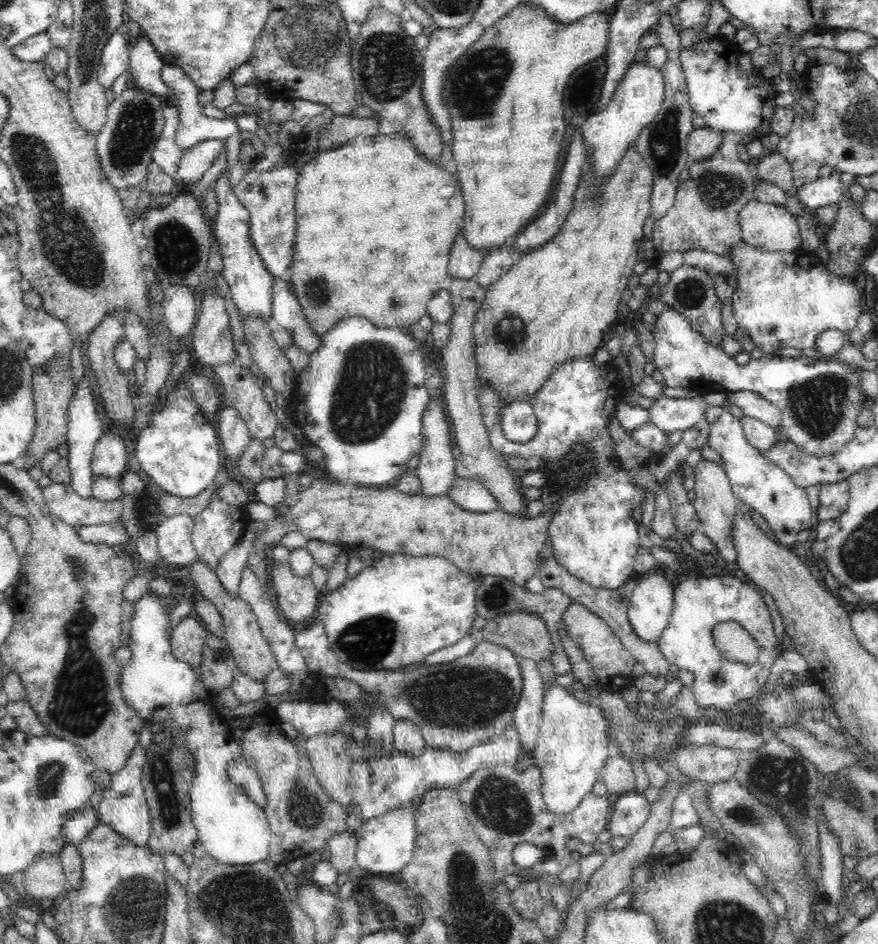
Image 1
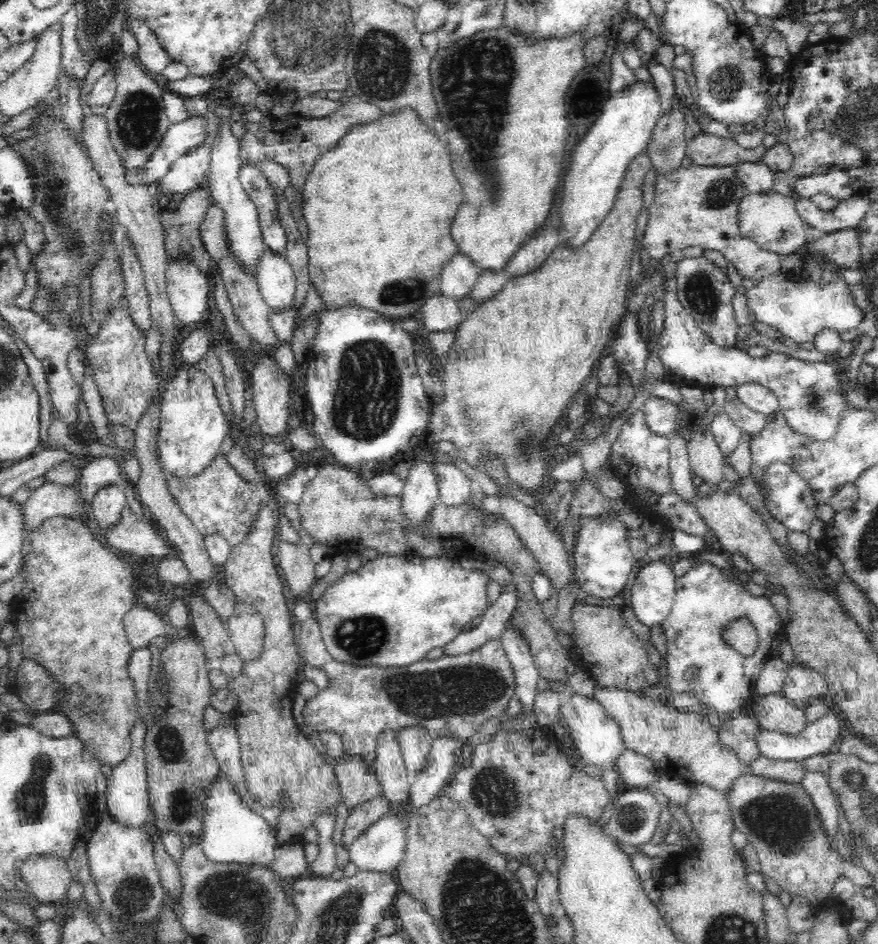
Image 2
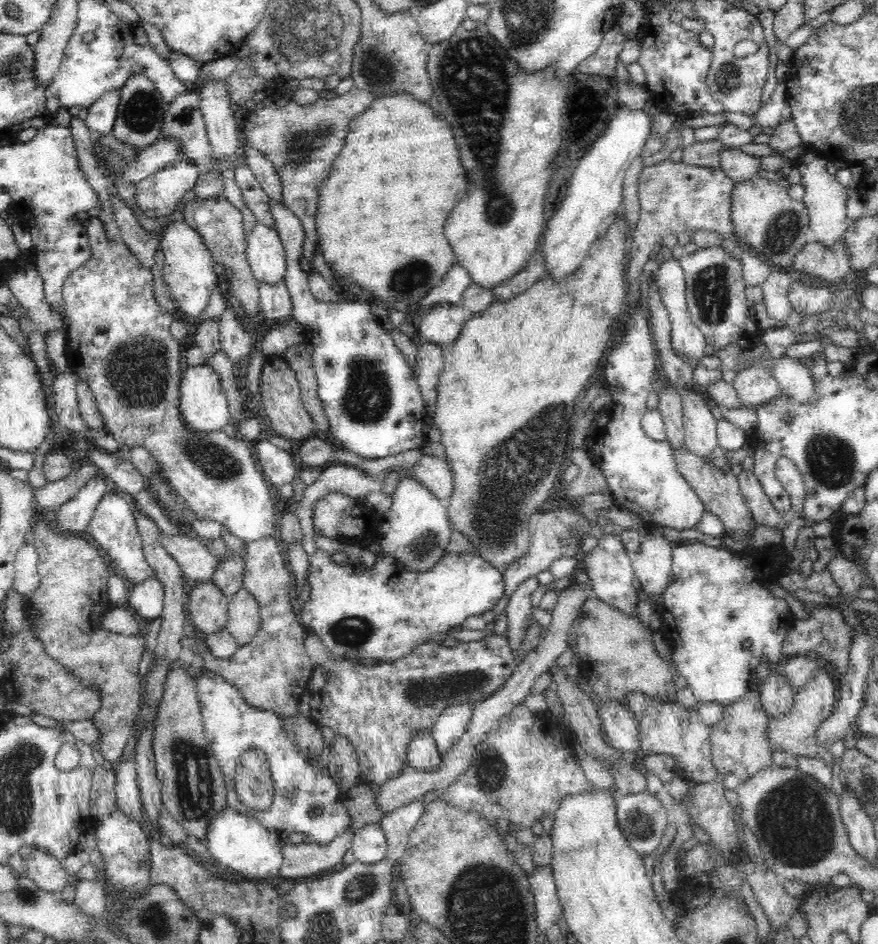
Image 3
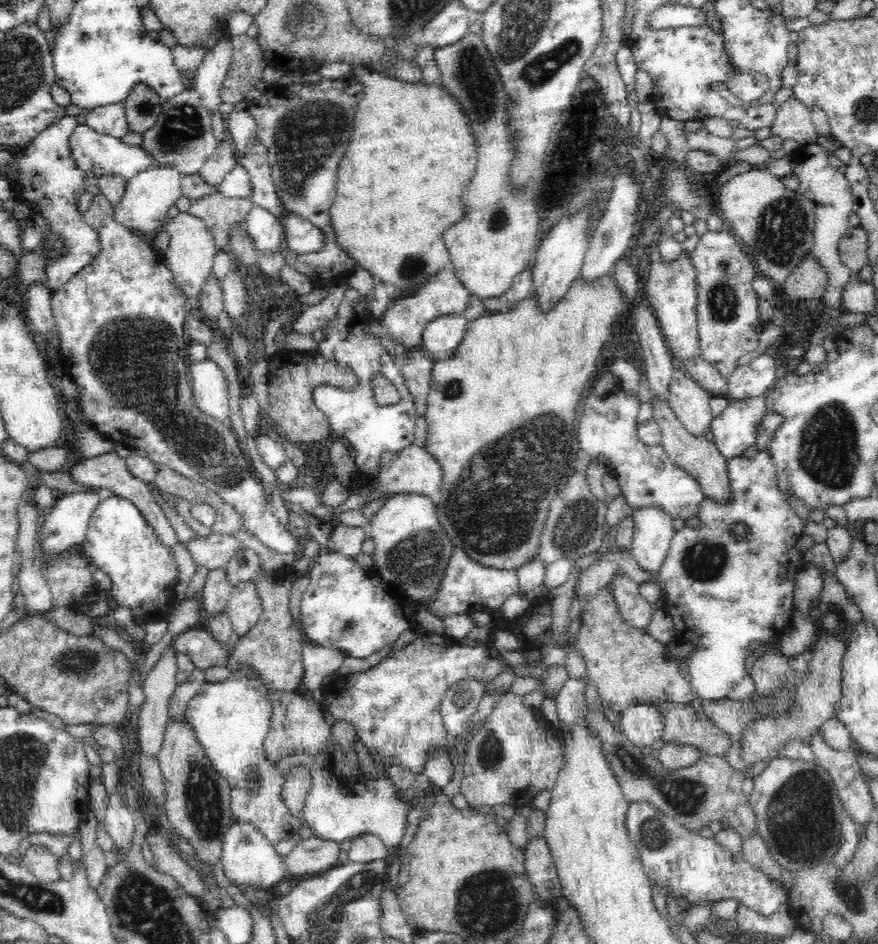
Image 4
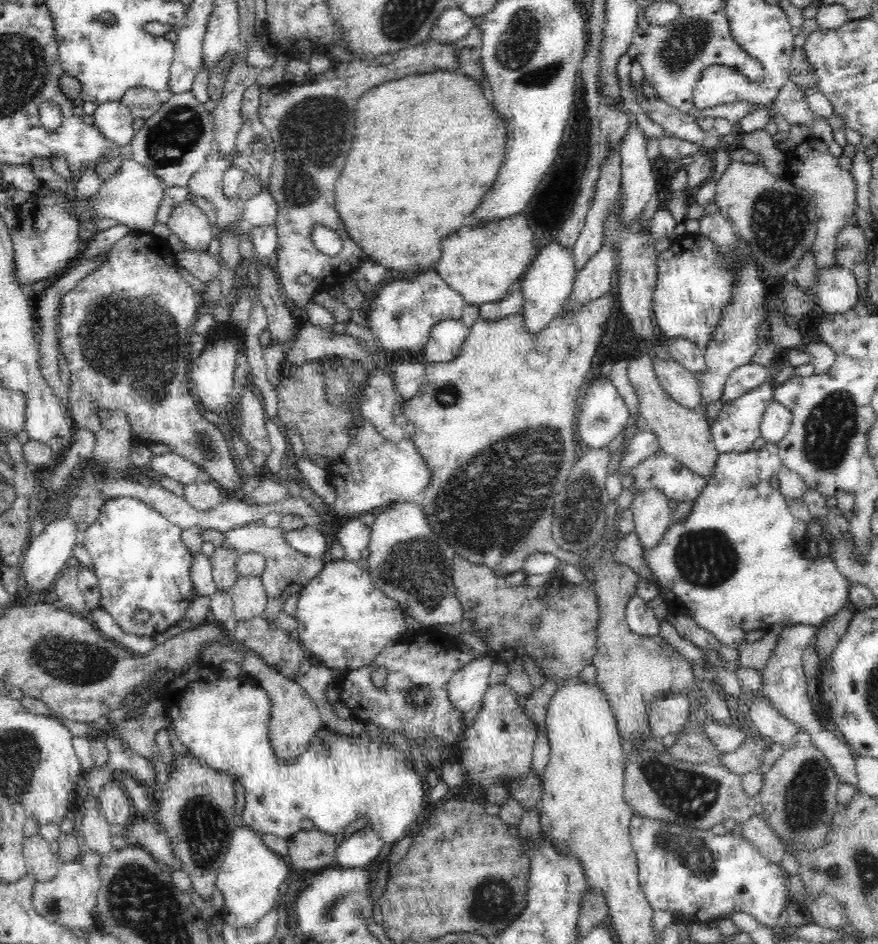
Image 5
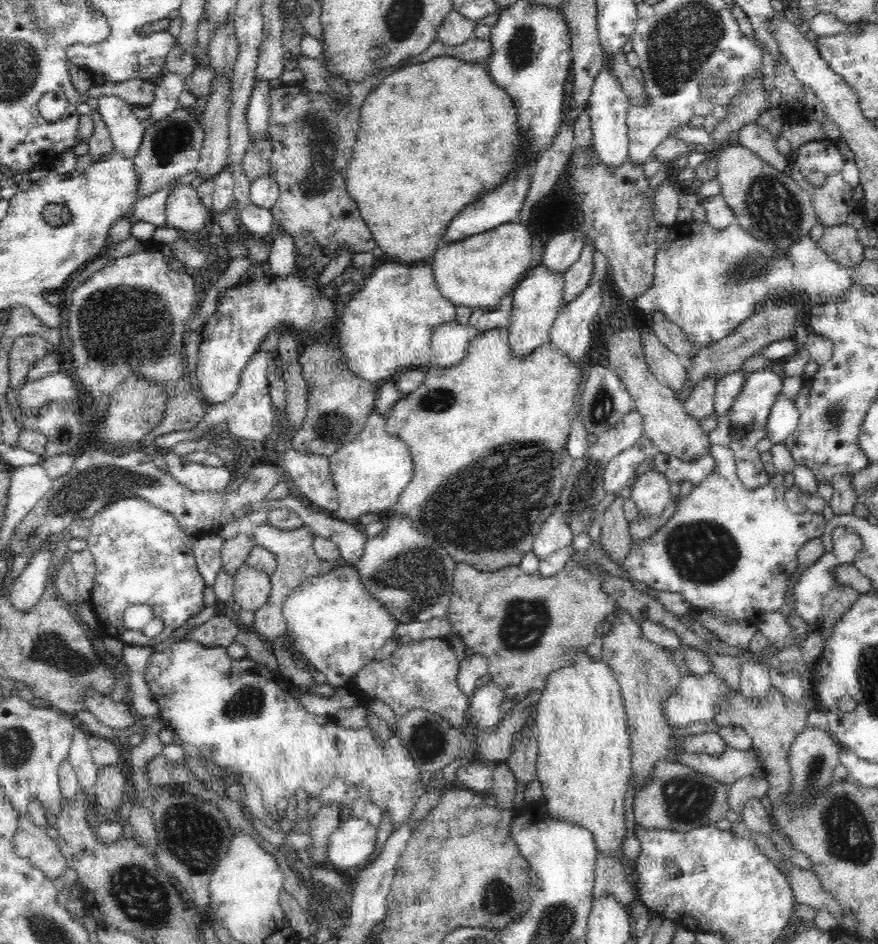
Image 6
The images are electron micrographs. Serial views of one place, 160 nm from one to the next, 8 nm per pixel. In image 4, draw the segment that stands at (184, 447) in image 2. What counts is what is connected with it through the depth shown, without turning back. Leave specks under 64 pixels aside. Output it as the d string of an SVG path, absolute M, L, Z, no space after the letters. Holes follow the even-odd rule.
M200 360L189 365L193 398L202 413L221 422L230 416L228 382L222 368L212 360Z

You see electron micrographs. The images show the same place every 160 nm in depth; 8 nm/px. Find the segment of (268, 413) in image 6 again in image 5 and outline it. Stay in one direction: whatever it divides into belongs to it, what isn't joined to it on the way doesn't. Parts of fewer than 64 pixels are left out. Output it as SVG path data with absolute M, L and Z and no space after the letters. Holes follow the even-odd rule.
M244 386L241 402L241 438L252 451L264 453L267 456L272 452L272 444L266 431L266 408L262 393L258 389Z

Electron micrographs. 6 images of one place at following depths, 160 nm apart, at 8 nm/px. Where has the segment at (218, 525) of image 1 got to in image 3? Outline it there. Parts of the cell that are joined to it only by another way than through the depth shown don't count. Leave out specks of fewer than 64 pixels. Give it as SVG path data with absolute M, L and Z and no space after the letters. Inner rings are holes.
M99 216L87 219L85 221L85 227L89 236L92 257L86 261L84 266L80 266L80 268L74 270L72 274L66 278L66 282L64 282L64 286L62 286L65 322L70 322L70 328L66 328L66 350L68 360L70 360L70 372L76 373L79 380L86 381L88 386L90 386L90 391L92 391L92 395L94 395L98 411L100 415L102 415L103 423L105 424L104 429L121 444L127 444L129 447L142 446L150 451L150 454L152 454L157 461L160 461L164 476L167 478L171 488L175 490L177 497L183 500L185 506L194 512L195 520L211 518L226 527L230 534L242 538L246 543L260 541L263 538L268 538L268 536L274 536L274 532L276 532L276 526L274 526L274 512L281 512L281 510L274 510L274 505L279 503L279 501L274 501L270 498L268 484L266 484L266 480L264 479L265 476L263 472L258 469L258 465L256 465L256 461L254 461L252 452L250 452L247 443L245 443L243 439L236 440L236 436L230 437L226 435L222 430L194 431L194 429L190 429L190 425L188 425L186 419L183 418L179 393L181 383L180 346L178 346L176 340L172 340L172 336L170 336L170 332L168 332L170 322L172 322L172 314L162 314L160 308L158 308L158 304L156 304L156 300L154 300L154 294L152 294L152 274L150 274L150 270L146 270L143 260L140 260L139 256L131 250L131 247L123 242L122 236L118 235L113 239L110 237L110 233L106 231L106 226L103 226L103 221Z

